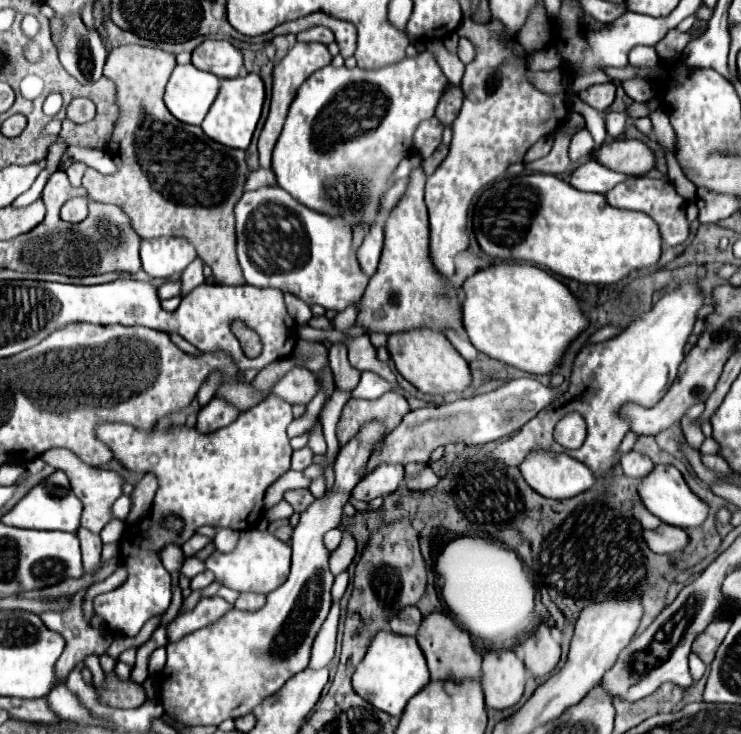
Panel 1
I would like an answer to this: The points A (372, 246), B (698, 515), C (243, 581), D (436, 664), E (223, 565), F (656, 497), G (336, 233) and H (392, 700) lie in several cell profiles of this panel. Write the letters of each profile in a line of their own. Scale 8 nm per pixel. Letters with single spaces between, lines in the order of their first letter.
A
B F
C E
D
G
H

